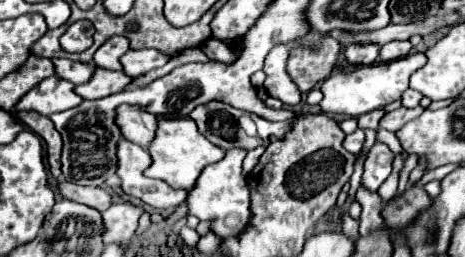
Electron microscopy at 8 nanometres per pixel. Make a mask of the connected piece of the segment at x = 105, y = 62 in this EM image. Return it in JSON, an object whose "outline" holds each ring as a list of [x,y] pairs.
{"outline":[[[111,37],[107,39],[99,51],[95,53],[95,65],[103,67],[103,69],[113,69],[113,71],[121,71],[121,55],[129,51],[129,41],[125,37]]]}

